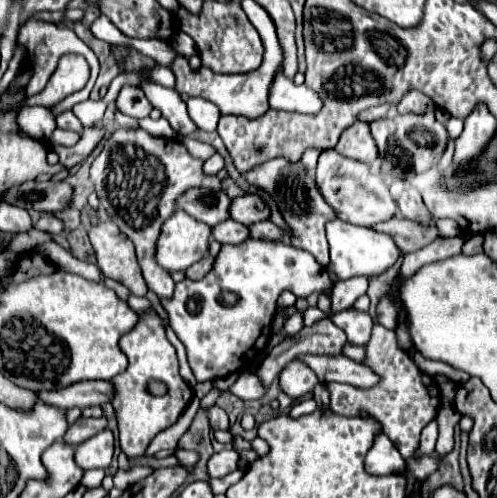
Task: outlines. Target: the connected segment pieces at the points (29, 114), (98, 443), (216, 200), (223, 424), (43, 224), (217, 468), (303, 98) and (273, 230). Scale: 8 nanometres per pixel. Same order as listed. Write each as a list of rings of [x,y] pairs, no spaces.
[[[23,107],[17,115],[19,127],[31,137],[49,137],[53,133],[55,117],[47,107]]]
[[[105,429],[95,437],[77,445],[75,461],[83,469],[107,469],[113,459],[113,447],[115,447],[113,431]]]
[[[189,189],[179,201],[177,209],[187,211],[191,217],[215,227],[221,221],[231,219],[229,217],[229,205],[231,199],[225,195],[225,191],[213,191],[211,189]]]
[[[213,405],[209,409],[209,421],[211,421],[211,427],[215,431],[217,429],[229,429],[229,417],[227,417],[227,413],[221,407],[217,407],[217,405]]]
[[[45,213],[35,227],[41,231],[49,231],[49,233],[61,233],[63,231],[63,223],[55,215],[49,215],[49,213]]]
[[[223,449],[219,453],[215,453],[211,459],[209,459],[209,475],[211,477],[223,477],[231,471],[237,469],[237,463],[239,463],[239,455],[235,449]]]
[[[279,73],[271,85],[269,91],[269,103],[273,109],[281,109],[281,111],[299,111],[299,113],[319,113],[319,109],[323,107],[321,97],[317,97],[317,93],[305,85],[295,85],[291,79],[287,79],[283,73]]]
[[[261,221],[249,227],[251,229],[251,237],[255,239],[265,239],[265,241],[279,241],[285,239],[285,231],[281,227],[277,227],[271,221]]]

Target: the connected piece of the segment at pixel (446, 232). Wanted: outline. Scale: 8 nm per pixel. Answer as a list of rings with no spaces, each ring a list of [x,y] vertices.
[[[440,219],[436,221],[436,226],[442,236],[454,237],[460,232],[458,224],[451,219]]]

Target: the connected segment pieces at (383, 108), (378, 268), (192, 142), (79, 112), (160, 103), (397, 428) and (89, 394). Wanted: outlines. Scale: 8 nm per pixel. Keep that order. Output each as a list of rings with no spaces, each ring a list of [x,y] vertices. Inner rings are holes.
[[[383,104],[377,107],[373,107],[367,109],[365,111],[361,111],[359,113],[359,117],[357,119],[361,119],[361,121],[373,121],[373,119],[379,119],[386,115],[386,113],[391,109],[391,104]]]
[[[341,219],[327,221],[325,229],[327,229],[329,247],[331,247],[331,261],[327,265],[327,273],[329,273],[329,277],[333,277],[333,283],[345,281],[345,279],[357,277],[357,275],[369,275],[369,277],[379,275],[385,269],[389,269],[399,257],[397,245],[385,233],[377,233],[367,227],[357,227],[357,225],[345,223]]]
[[[179,137],[179,141],[189,149],[189,153],[191,153],[193,157],[199,157],[199,159],[203,159],[203,161],[207,161],[211,155],[217,153],[215,147],[211,147],[209,143],[201,143],[201,141],[193,139],[193,137]]]
[[[87,99],[83,103],[77,103],[71,111],[77,115],[77,119],[83,123],[83,127],[93,127],[93,125],[101,123],[103,113],[105,113],[105,103]]]
[[[145,79],[141,83],[141,89],[143,89],[145,97],[149,99],[149,103],[161,111],[161,115],[169,121],[169,125],[179,135],[191,135],[197,129],[195,123],[189,119],[185,101],[179,97],[179,93],[175,89],[167,89],[149,79]]]
[[[373,331],[371,341],[367,343],[367,365],[381,375],[381,383],[371,389],[357,389],[343,383],[327,383],[329,391],[329,409],[337,415],[359,415],[361,411],[377,417],[383,423],[385,435],[393,441],[399,453],[405,459],[407,469],[415,478],[426,478],[439,466],[439,458],[435,452],[432,458],[415,458],[419,449],[421,429],[437,415],[439,409],[439,387],[437,383],[423,373],[411,357],[399,347],[393,331]],[[422,464],[422,468],[418,468]]]
[[[81,381],[65,389],[41,391],[39,399],[59,409],[69,409],[69,407],[83,409],[89,405],[105,405],[113,401],[113,385],[111,381]]]

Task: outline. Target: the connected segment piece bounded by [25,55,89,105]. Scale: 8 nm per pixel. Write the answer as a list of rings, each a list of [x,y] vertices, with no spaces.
[[[63,55],[47,89],[39,95],[25,97],[25,105],[55,105],[67,95],[83,89],[89,81],[89,65],[81,55]]]

